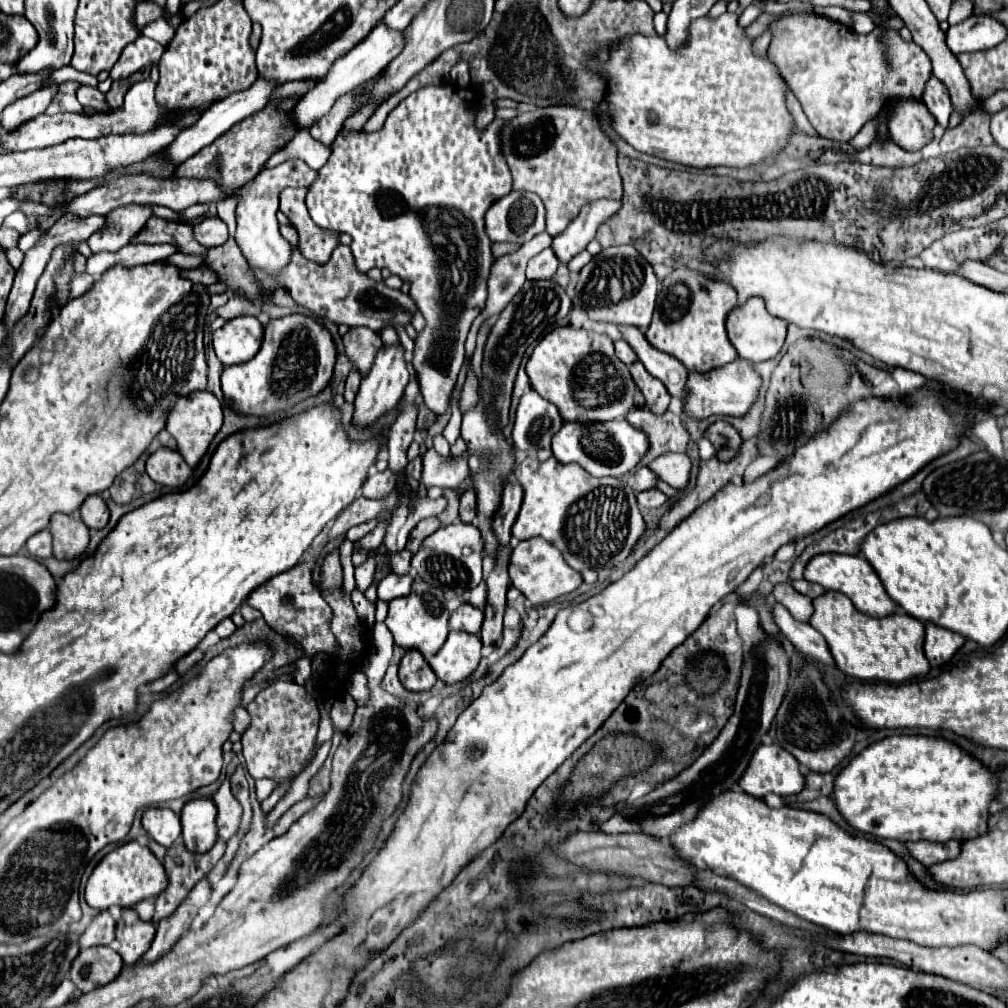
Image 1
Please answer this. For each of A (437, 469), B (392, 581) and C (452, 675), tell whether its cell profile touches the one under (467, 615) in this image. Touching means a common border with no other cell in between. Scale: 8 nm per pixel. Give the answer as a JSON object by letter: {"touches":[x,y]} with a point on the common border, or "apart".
{"A":"apart","B":"apart","C":{"touches":[464,631]}}

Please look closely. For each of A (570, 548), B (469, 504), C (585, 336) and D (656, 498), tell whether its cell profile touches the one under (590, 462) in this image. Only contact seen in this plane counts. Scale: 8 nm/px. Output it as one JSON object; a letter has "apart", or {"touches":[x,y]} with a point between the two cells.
{"A":{"touches":[585,469]},"B":"apart","C":{"touches":[594,421]},"D":"apart"}

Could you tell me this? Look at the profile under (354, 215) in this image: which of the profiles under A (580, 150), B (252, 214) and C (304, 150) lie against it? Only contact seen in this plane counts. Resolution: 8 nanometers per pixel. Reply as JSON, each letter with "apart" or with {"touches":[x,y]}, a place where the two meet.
{"A":{"touches":[503,155]},"B":{"touches":[314,179]},"C":{"touches":[327,158]}}

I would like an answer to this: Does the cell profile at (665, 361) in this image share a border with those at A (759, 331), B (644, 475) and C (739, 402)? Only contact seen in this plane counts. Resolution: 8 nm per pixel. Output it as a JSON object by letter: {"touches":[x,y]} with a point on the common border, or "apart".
{"A":"apart","B":"apart","C":{"touches":[684,386]}}

